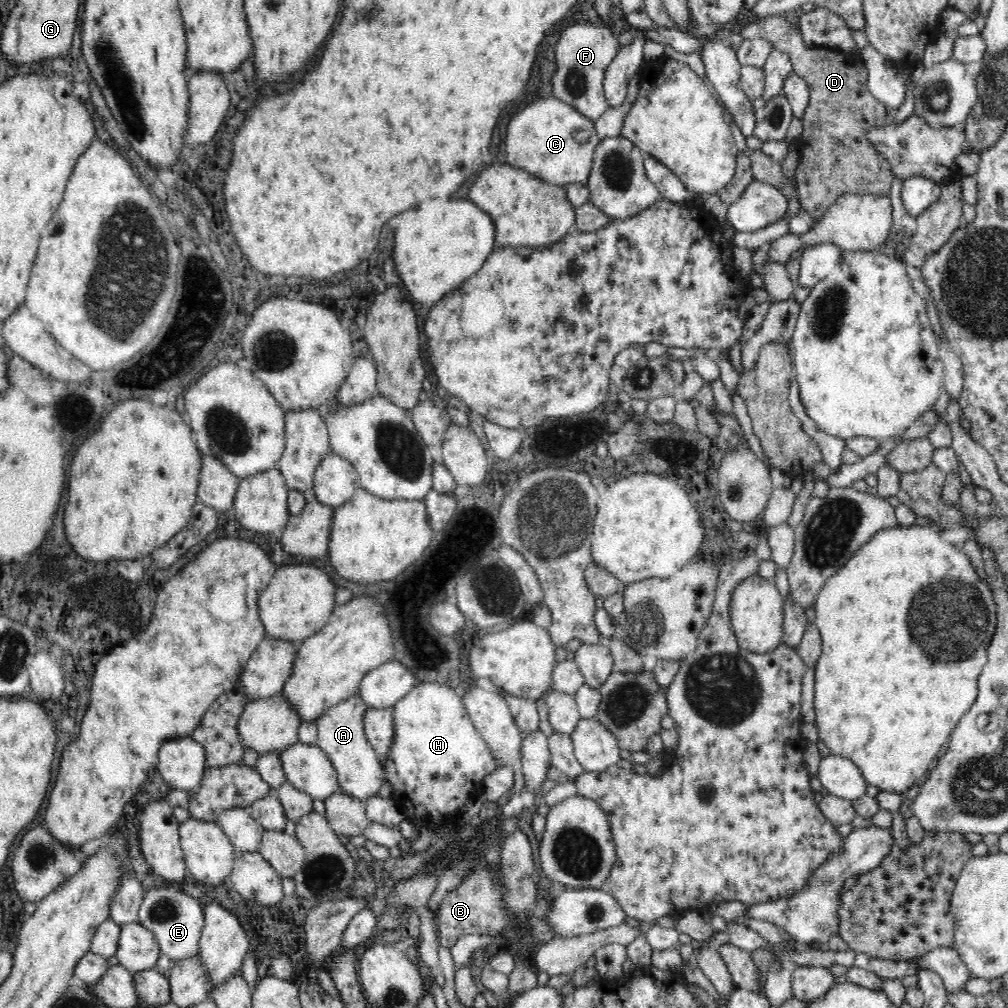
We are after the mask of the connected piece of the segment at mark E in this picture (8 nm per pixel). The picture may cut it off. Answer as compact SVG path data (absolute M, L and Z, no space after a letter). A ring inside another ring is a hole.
M152 886L146 890L137 910L138 922L153 932L161 954L174 960L185 960L196 955L204 928L202 904L172 886Z

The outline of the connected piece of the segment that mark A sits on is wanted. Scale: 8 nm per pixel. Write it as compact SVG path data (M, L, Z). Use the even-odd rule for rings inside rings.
M353 695L339 702L336 706L328 708L320 718L314 721L317 726L317 741L315 744L325 752L329 762L332 763L333 770L337 775L339 792L361 801L376 796L380 786L385 784L383 767L378 761L373 746L365 738L364 714L367 708L368 706L365 706L359 695Z

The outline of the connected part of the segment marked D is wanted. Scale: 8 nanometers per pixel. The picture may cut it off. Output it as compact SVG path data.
M790 11L788 16L785 16L784 13L780 12L780 14L764 16L760 20L748 22L740 30L744 39L764 38L773 44L775 50L781 49L782 52L788 54L793 70L807 82L808 90L810 90L810 106L806 107L802 117L804 132L802 132L802 136L798 140L804 142L802 150L810 148L810 154L814 154L814 156L810 156L810 162L808 162L808 156L804 160L804 152L802 152L794 175L796 190L788 181L788 194L784 194L784 196L786 196L787 200L798 198L801 208L806 209L811 217L820 217L820 207L823 209L831 201L831 195L839 192L868 191L868 193L872 192L876 195L889 196L890 184L892 184L892 179L894 178L893 172L891 172L891 168L888 167L883 156L872 150L868 137L866 137L866 130L868 128L884 128L884 125L892 123L897 109L881 103L872 96L867 87L868 69L866 69L866 65L860 55L844 51L832 51L826 48L808 47L806 43L802 43L799 17L795 15L794 11Z

